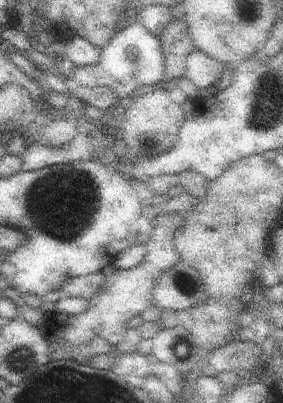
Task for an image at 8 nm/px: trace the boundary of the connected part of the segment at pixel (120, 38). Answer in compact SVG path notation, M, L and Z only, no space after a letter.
M135 16L129 20L129 26L113 36L109 46L101 50L101 60L93 66L75 66L71 74L73 86L107 86L115 100L125 98L139 90L145 84L159 84L165 80L165 56L161 40L153 36Z

